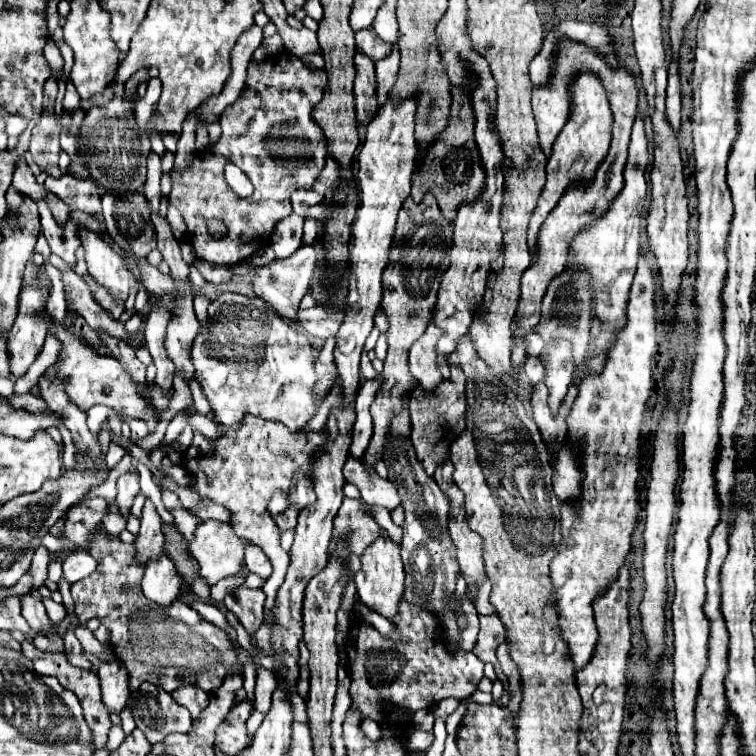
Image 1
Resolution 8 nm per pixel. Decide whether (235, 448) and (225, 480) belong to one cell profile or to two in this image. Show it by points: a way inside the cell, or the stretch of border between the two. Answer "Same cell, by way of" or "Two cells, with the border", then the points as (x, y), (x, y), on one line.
Same cell, by way of (228, 466)

